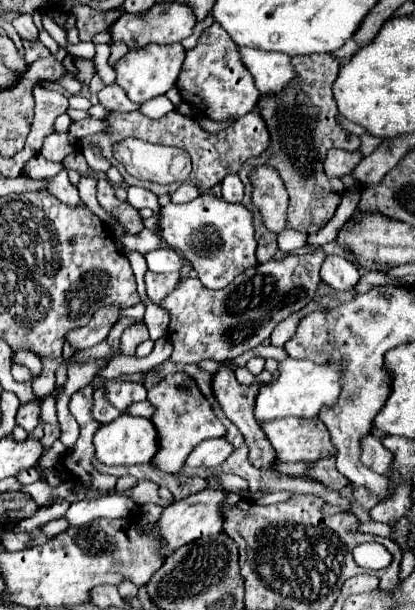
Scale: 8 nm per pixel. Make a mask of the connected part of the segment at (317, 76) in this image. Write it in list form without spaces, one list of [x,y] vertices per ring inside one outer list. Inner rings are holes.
[[[328,53],[292,57],[296,77],[286,85],[282,93],[260,95],[258,99],[258,113],[268,125],[270,145],[260,157],[254,157],[252,163],[244,163],[246,171],[250,171],[250,167],[258,163],[270,163],[278,169],[290,195],[288,223],[292,229],[300,229],[304,233],[322,229],[334,217],[334,211],[344,195],[342,179],[328,177],[324,173],[326,153],[330,149],[356,151],[360,147],[360,137],[340,127],[340,113],[332,99],[330,85],[338,75],[340,63],[342,61],[338,57],[332,57]]]

